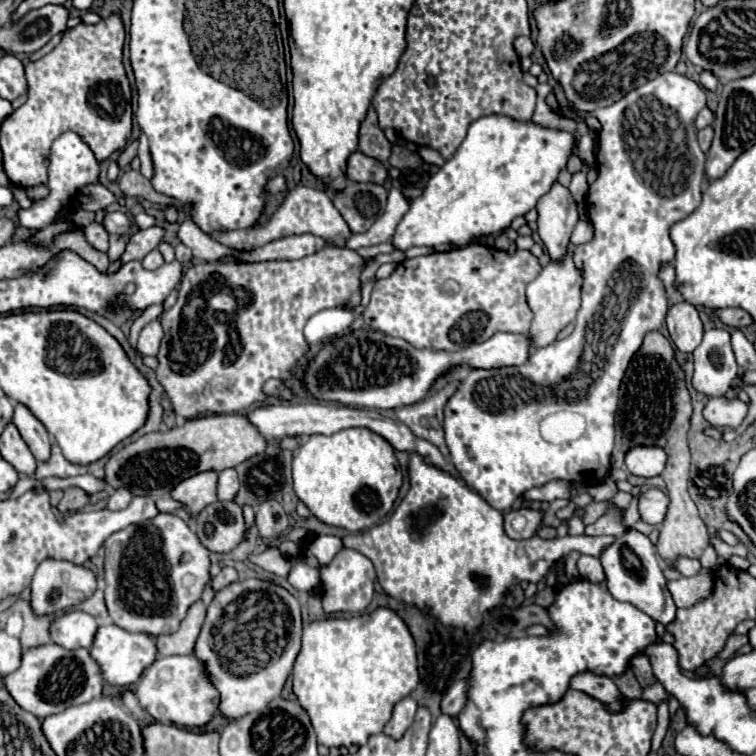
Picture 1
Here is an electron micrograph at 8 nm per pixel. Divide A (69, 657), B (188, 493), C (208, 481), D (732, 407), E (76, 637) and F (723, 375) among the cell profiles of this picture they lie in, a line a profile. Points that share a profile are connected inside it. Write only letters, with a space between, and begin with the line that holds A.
A
B C
D
E
F

